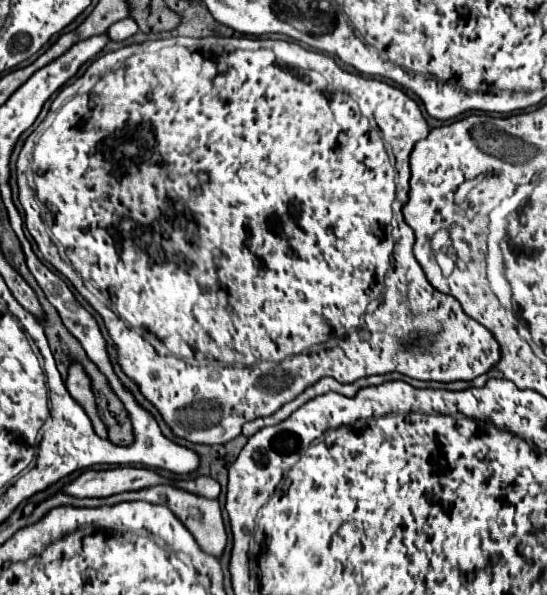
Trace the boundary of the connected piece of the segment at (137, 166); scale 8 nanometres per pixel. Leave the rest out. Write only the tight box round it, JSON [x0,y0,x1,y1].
[16,35,498,445]

